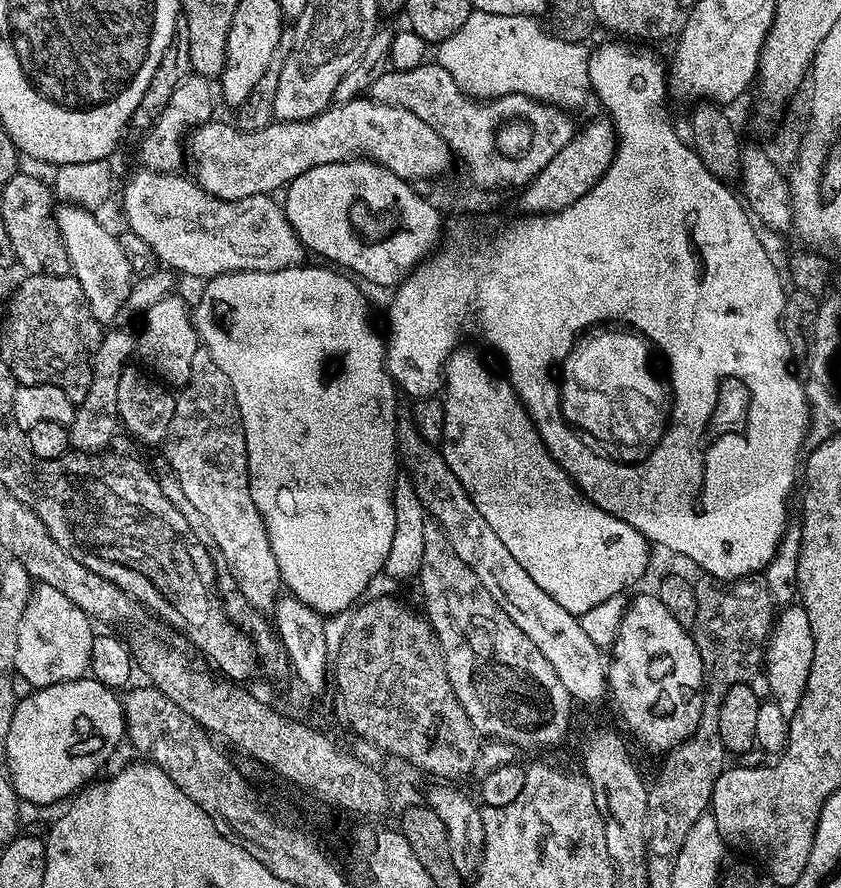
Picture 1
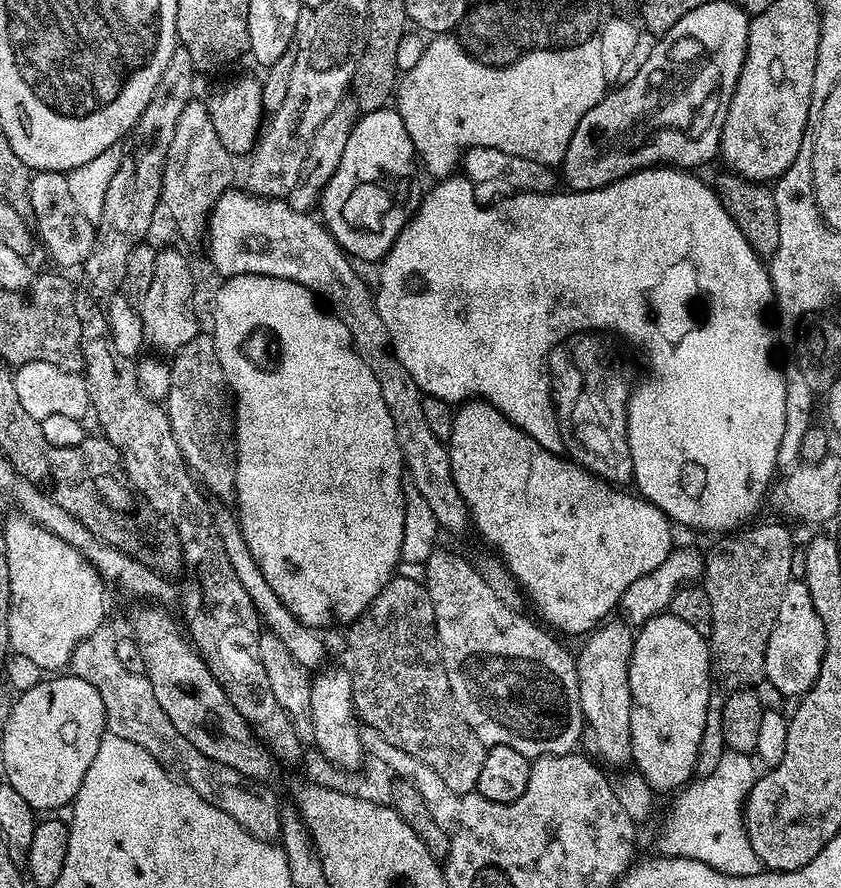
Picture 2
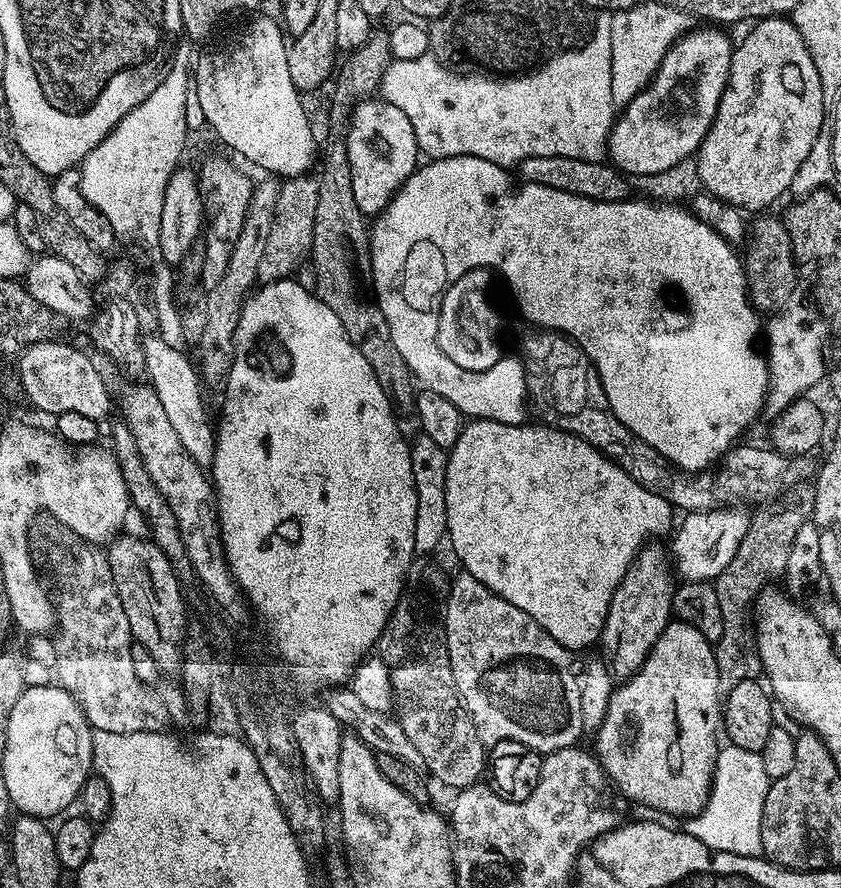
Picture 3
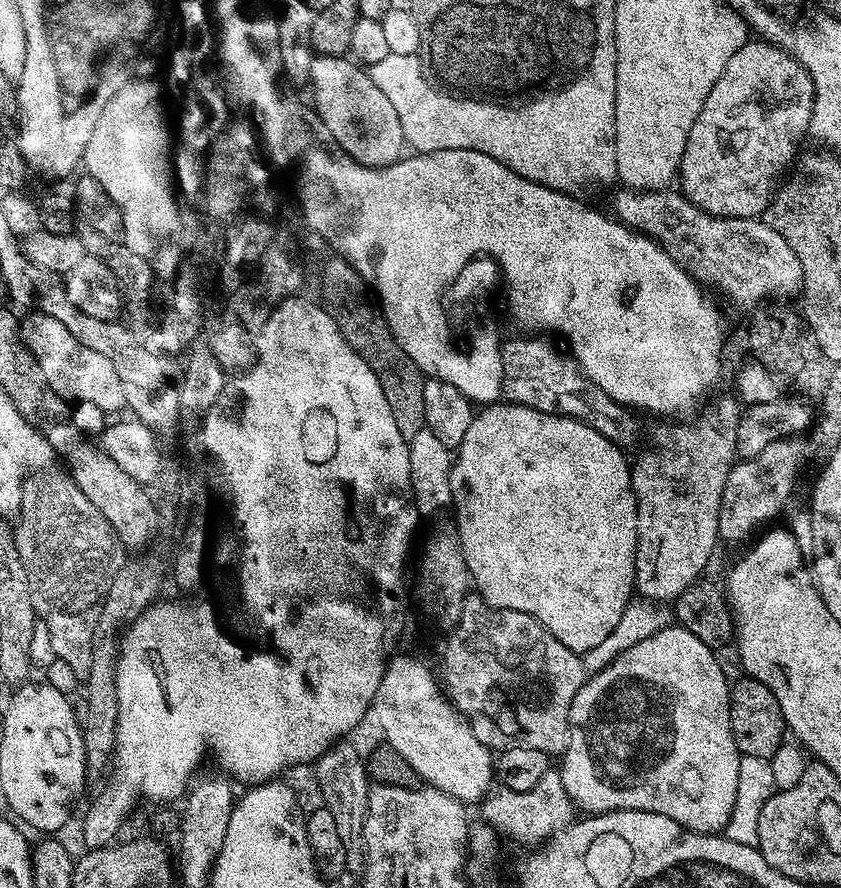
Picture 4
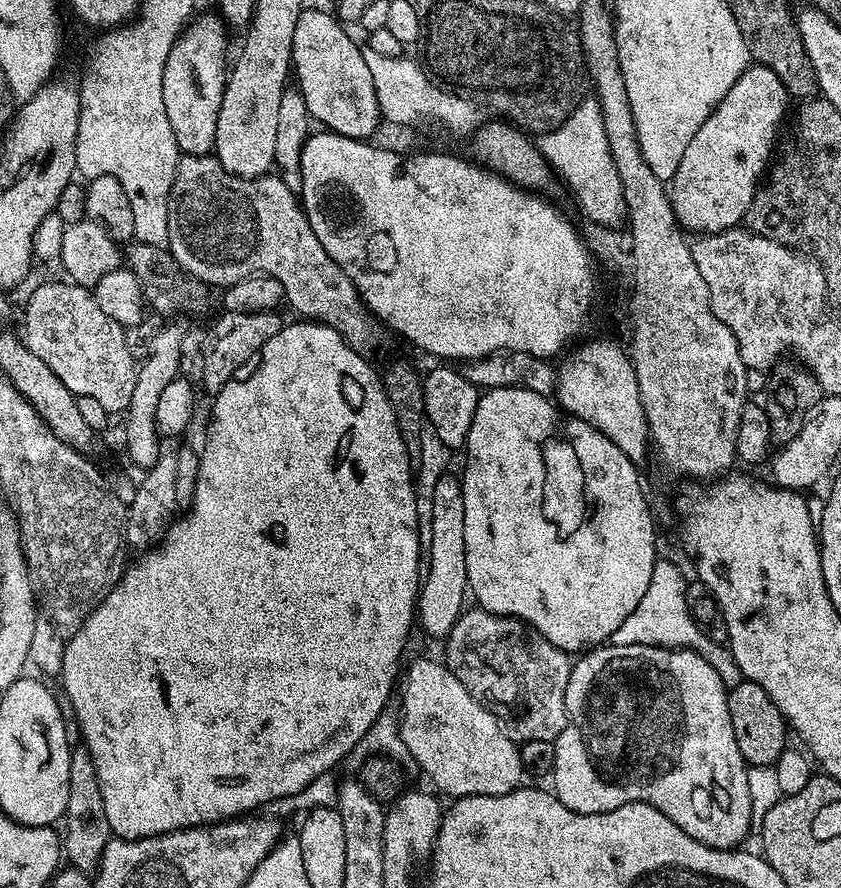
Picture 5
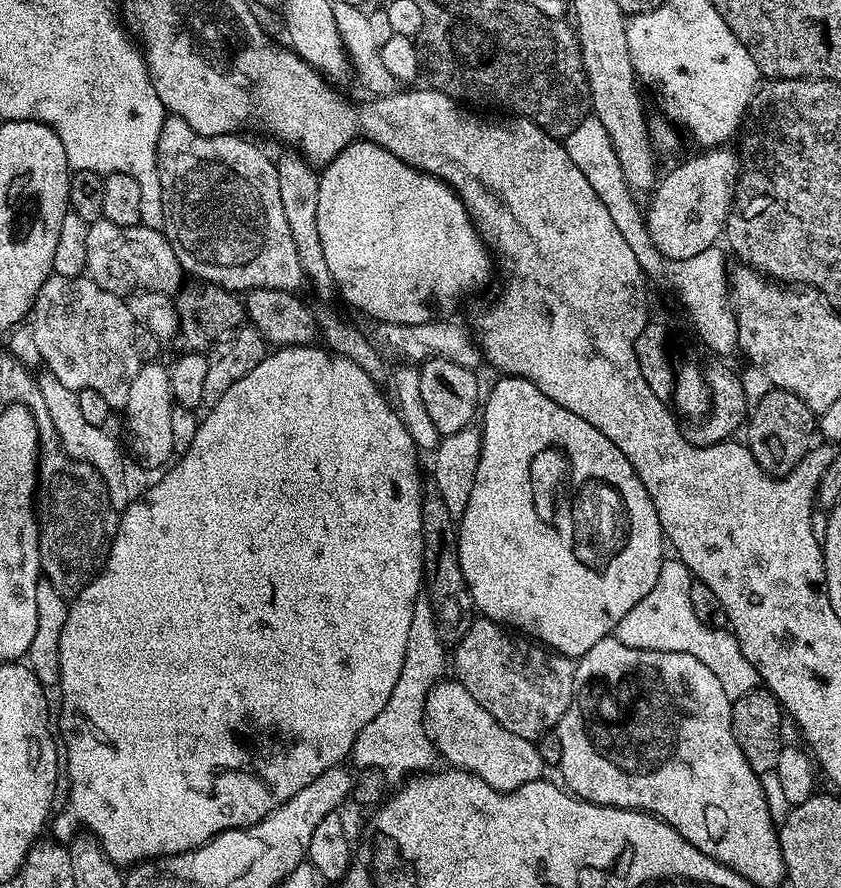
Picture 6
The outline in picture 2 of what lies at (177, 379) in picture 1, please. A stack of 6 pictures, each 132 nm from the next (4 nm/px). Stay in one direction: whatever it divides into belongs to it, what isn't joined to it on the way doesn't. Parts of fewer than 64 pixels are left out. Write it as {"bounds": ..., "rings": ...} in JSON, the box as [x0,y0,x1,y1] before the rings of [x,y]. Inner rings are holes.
{"bounds":[138,248,198,354],"rings":[[[168,248],[157,251],[154,266],[154,282],[150,290],[142,293],[138,300],[138,311],[142,318],[142,330],[147,347],[157,348],[160,352],[175,354],[190,338],[198,335],[196,312],[188,303],[192,300],[192,272],[188,260],[180,252]]]}

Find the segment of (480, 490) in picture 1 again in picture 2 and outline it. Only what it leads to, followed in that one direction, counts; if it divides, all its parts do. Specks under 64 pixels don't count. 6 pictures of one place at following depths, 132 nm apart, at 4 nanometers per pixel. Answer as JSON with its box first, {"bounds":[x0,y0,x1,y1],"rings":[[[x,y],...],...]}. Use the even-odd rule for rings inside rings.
{"bounds":[446,400,674,637],"rings":[[[486,400],[467,401],[455,409],[455,414],[454,430],[446,441],[446,447],[450,458],[450,466],[452,467],[452,477],[458,486],[458,494],[462,494],[462,498],[466,502],[470,524],[474,532],[476,528],[477,534],[490,547],[497,548],[500,551],[501,558],[499,557],[499,559],[502,561],[503,567],[507,568],[509,574],[516,579],[523,595],[527,599],[528,596],[532,599],[532,604],[536,607],[537,614],[541,616],[539,619],[549,629],[555,630],[557,633],[559,633],[558,631],[569,632],[572,636],[581,635],[580,637],[583,637],[585,634],[599,628],[601,624],[611,617],[608,615],[612,611],[617,611],[620,599],[626,593],[626,588],[636,578],[641,578],[644,574],[650,574],[658,566],[661,566],[662,562],[666,562],[667,556],[674,549],[674,542],[672,542],[674,525],[668,519],[668,515],[662,510],[658,510],[658,506],[654,506],[643,496],[633,494],[631,491],[629,491],[630,493],[623,492],[625,490],[623,487],[613,486],[607,481],[601,480],[593,475],[588,468],[578,464],[576,460],[565,458],[563,455],[538,446],[538,442],[534,442],[534,438],[530,438],[518,426],[511,424],[497,408],[490,406]]]}

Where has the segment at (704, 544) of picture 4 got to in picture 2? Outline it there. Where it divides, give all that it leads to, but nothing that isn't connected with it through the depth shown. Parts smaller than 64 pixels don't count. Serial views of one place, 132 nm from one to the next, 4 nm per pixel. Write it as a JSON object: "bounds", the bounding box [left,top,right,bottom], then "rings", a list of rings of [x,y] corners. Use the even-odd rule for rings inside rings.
{"bounds":[575,622,634,765],"rings":[[[605,622],[583,641],[580,656],[575,657],[580,691],[580,709],[586,725],[586,740],[601,756],[605,765],[628,764],[632,758],[630,738],[630,710],[632,691],[628,677],[628,663],[632,657],[634,632],[627,623]],[[589,639],[589,640],[588,640]],[[588,640],[588,641],[587,641]],[[604,760],[605,761],[604,761]]]}

